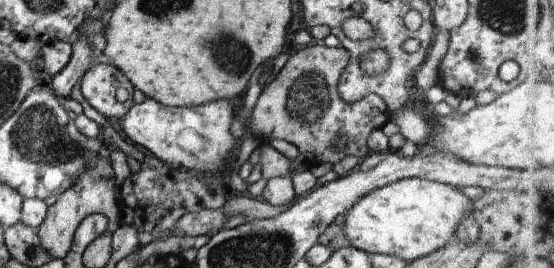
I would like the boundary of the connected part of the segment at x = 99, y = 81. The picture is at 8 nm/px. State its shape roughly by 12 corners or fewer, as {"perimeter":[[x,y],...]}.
{"perimeter":[[105,61],[89,68],[84,99],[117,128],[135,104],[128,77]]}

